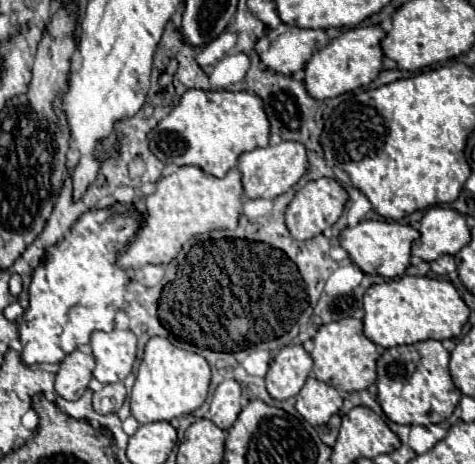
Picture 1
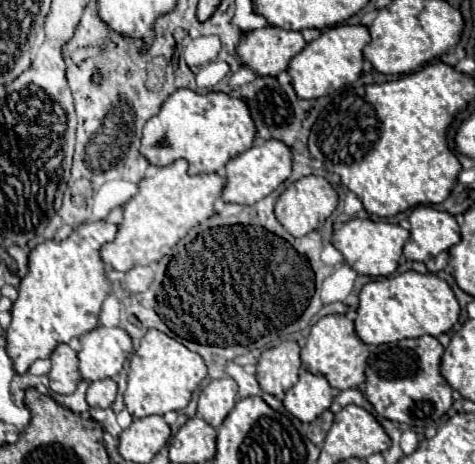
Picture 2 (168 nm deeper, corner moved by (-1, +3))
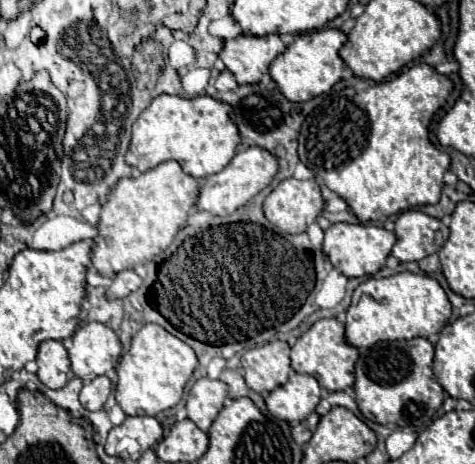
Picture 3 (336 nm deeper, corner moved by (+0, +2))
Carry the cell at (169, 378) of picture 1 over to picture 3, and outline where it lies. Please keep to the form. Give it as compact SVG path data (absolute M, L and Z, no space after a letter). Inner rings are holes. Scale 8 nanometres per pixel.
M156 323L142 325L132 337L130 349L118 363L118 381L114 397L126 415L158 415L174 407L184 393L184 385L198 365L196 353L182 339Z

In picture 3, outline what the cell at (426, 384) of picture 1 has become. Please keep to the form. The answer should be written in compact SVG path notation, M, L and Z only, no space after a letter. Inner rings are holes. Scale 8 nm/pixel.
M422 337L376 343L368 349L360 349L354 371L354 393L360 413L368 421L388 427L412 427L416 431L428 427L444 401L444 389L432 373L432 359L434 347Z

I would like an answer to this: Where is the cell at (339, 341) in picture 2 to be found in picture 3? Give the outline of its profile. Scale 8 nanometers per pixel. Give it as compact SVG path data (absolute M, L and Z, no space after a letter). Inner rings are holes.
M318 319L316 323L312 323L308 331L298 337L290 353L292 369L296 373L306 373L316 377L320 387L326 391L342 391L346 387L352 387L356 359L358 359L358 349L346 343L344 325L338 319Z

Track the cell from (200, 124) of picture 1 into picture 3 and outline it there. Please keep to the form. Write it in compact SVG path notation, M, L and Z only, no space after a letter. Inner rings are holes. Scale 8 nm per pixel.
M160 95L134 121L132 141L126 151L126 163L138 171L148 171L164 161L178 161L184 173L196 179L204 179L222 171L230 163L238 143L240 133L228 117L226 103L208 95L194 99Z

